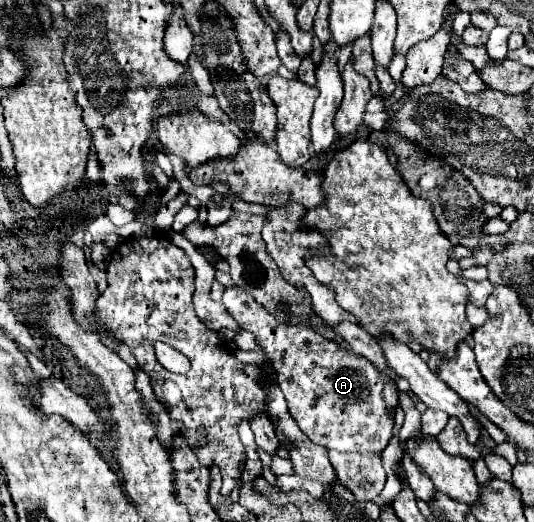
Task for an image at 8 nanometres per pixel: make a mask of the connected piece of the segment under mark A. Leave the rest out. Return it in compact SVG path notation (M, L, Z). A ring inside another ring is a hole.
M228 287L222 305L236 323L250 331L256 343L260 343L278 373L278 385L284 391L288 413L312 443L336 451L358 453L380 453L388 445L398 395L394 381L382 375L378 367L364 357L350 355L334 341L324 339L302 323L280 323L242 287Z

